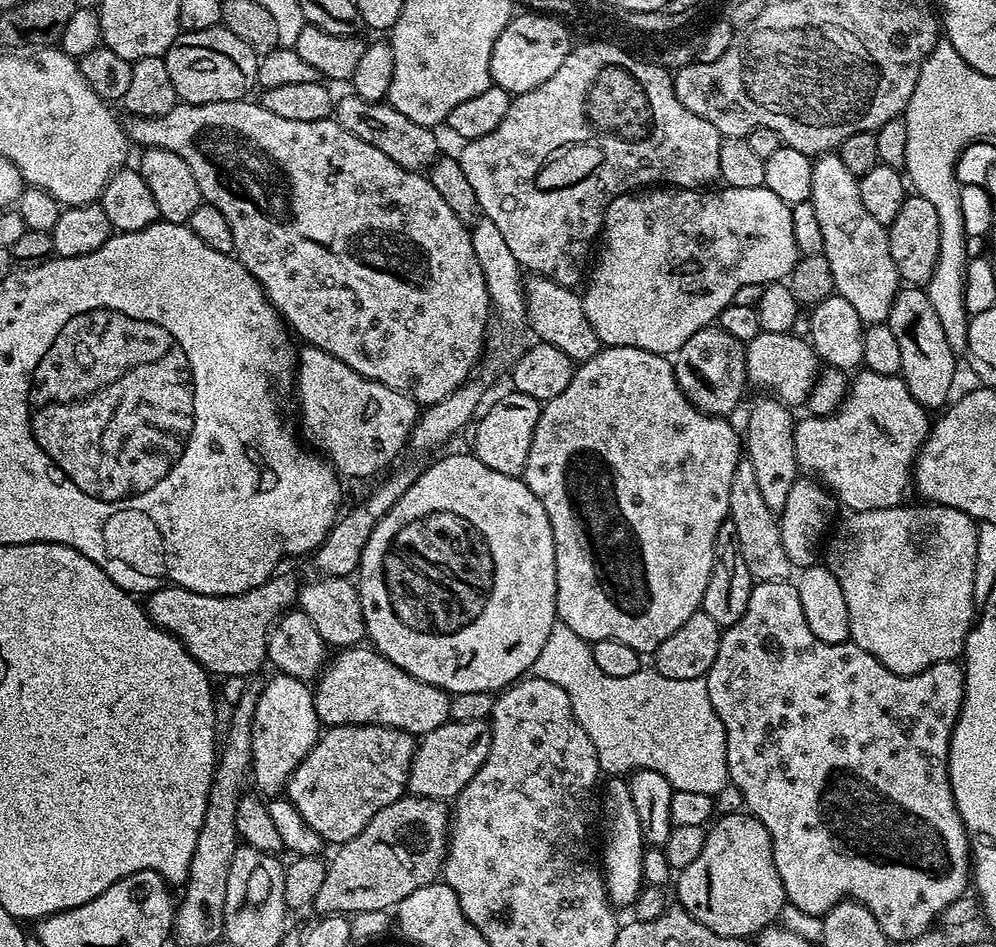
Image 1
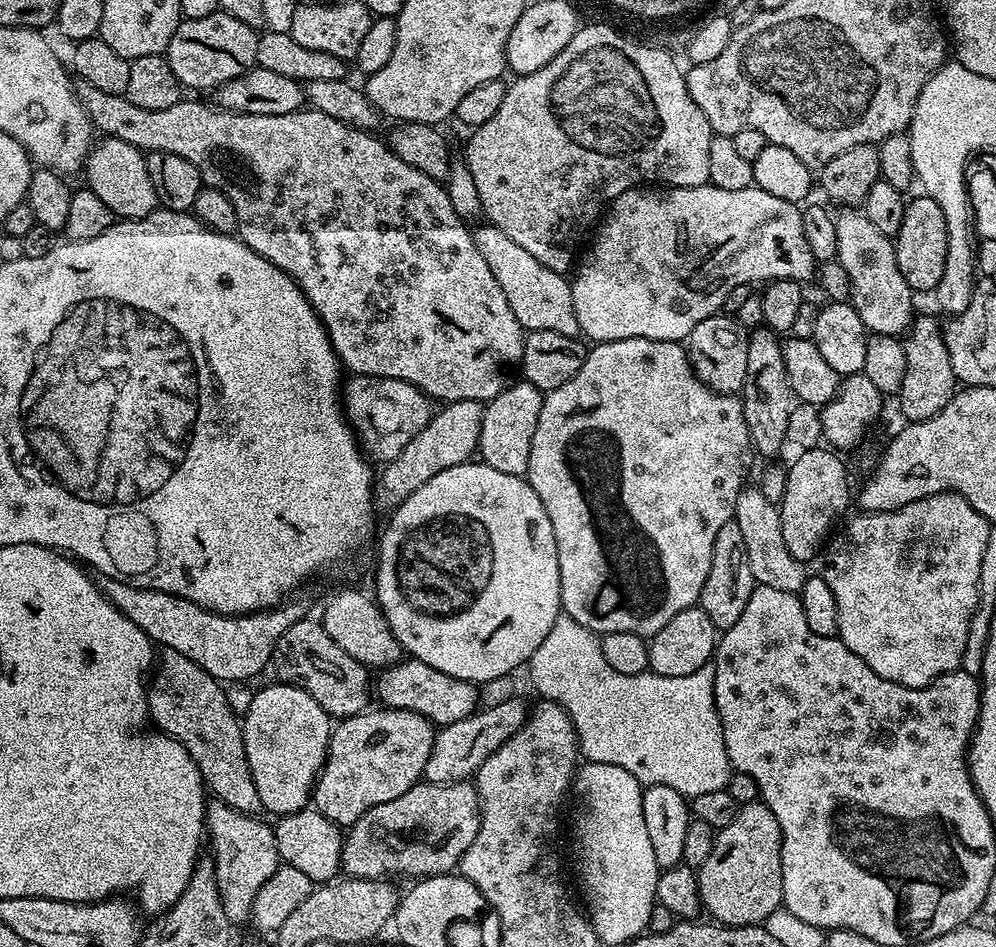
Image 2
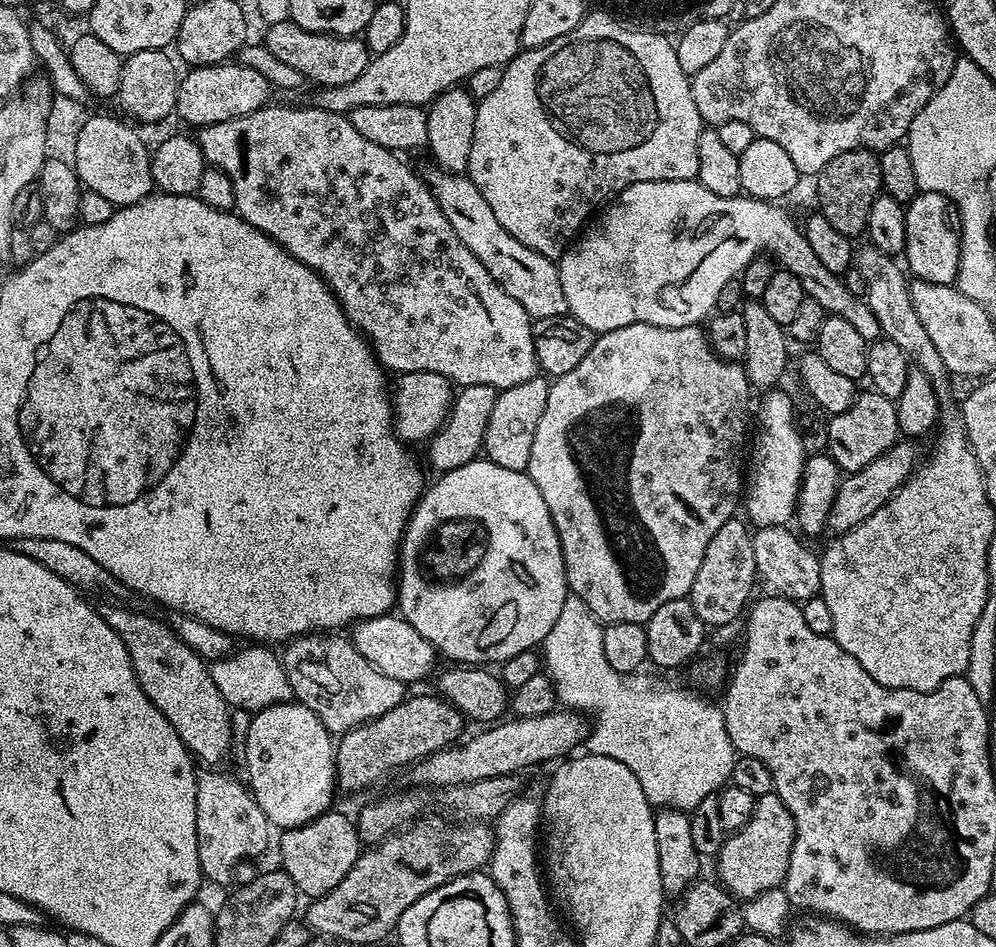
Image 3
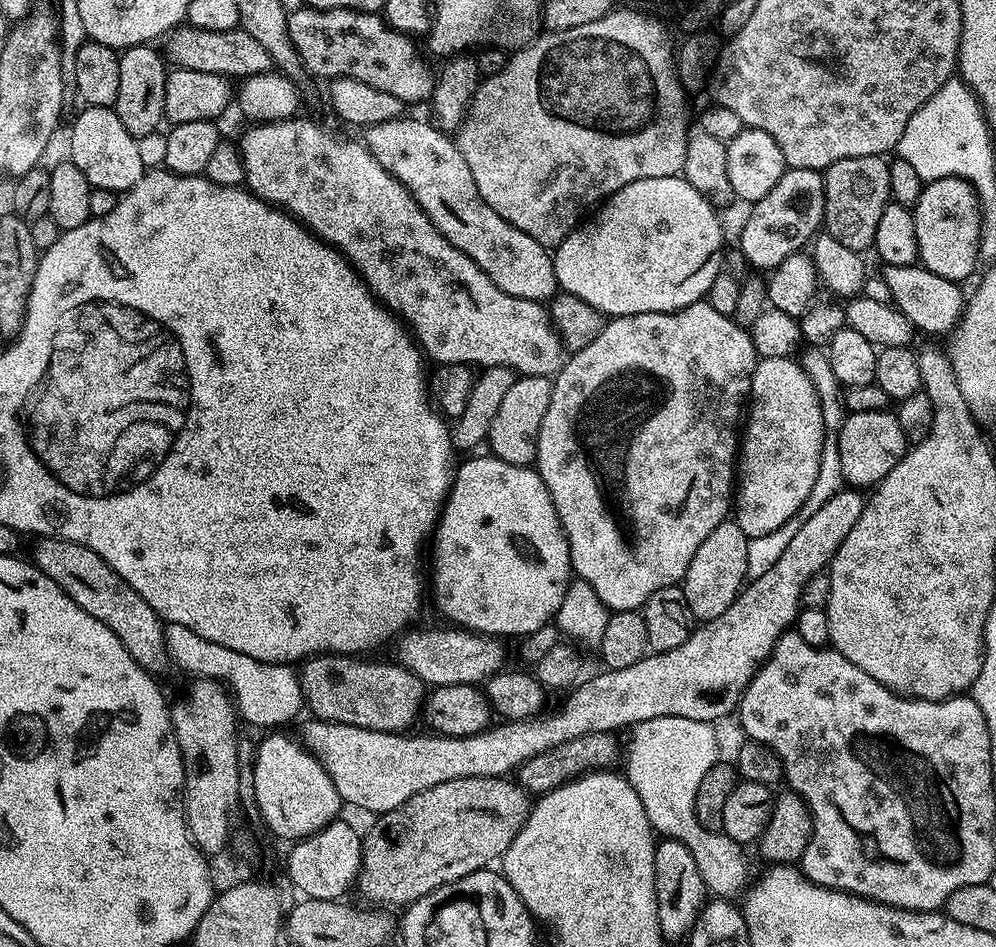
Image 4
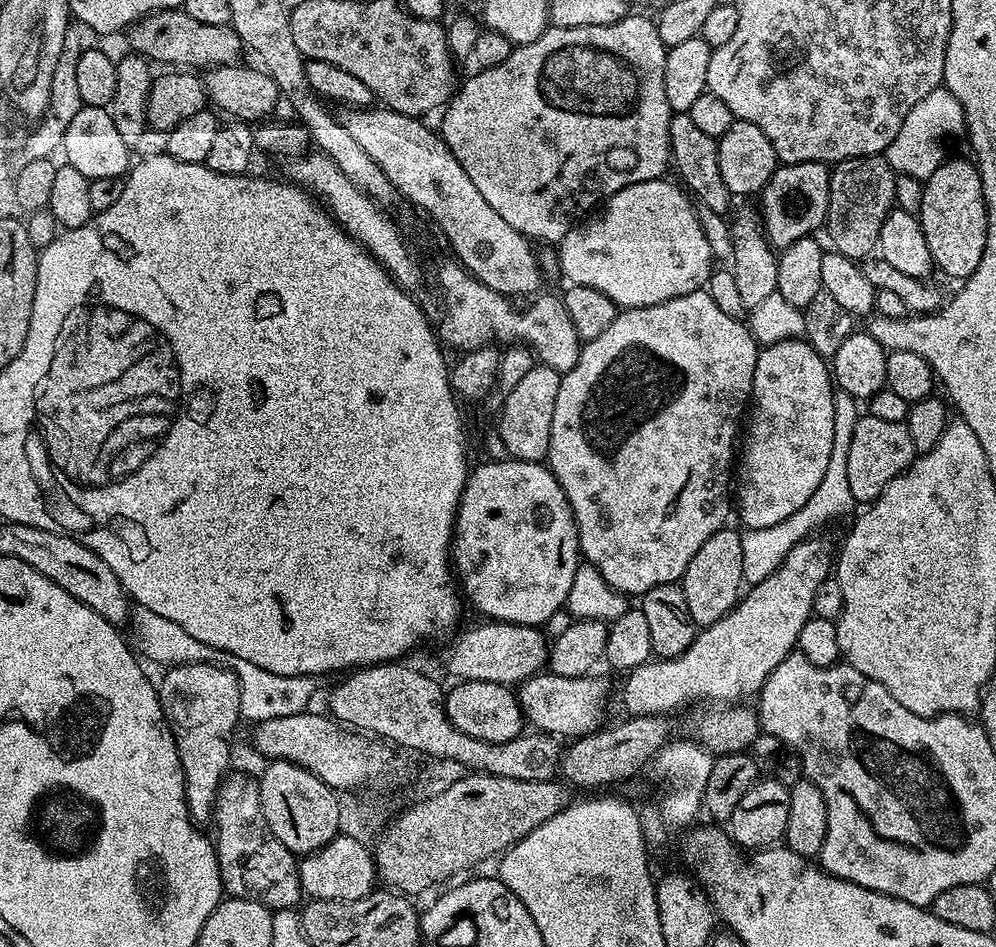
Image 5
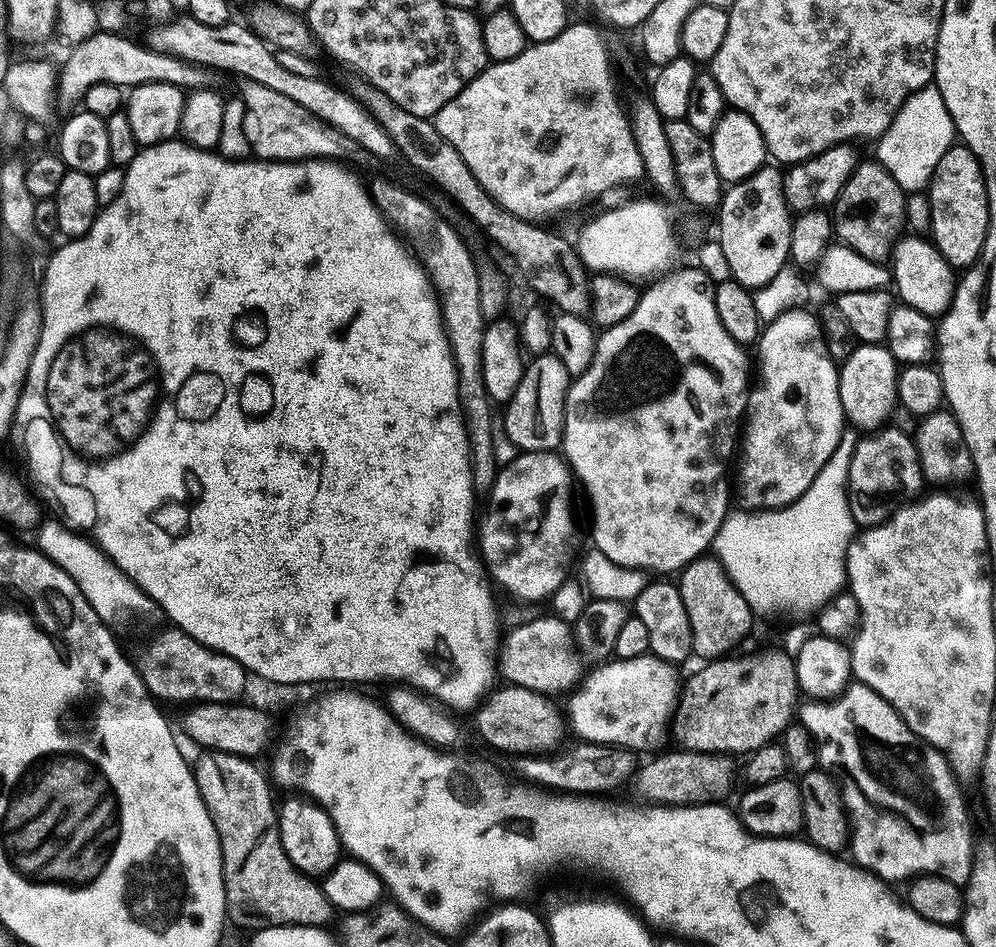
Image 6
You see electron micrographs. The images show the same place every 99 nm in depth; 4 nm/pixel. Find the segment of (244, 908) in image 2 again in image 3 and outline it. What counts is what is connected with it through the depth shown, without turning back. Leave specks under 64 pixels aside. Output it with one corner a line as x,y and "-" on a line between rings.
204,770
196,778
198,862
205,881
228,884
232,880
232,871
243,860
260,856
267,850
270,825
251,791
241,781
240,785
234,777
220,771
224,770

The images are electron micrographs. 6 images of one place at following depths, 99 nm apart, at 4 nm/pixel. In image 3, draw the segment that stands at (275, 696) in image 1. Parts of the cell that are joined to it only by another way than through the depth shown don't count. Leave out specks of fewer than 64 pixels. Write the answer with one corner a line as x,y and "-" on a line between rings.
299,702
275,704
255,713
250,722
250,734
242,746
244,764
248,767
247,787
252,797
262,806
269,825
283,830
300,827
318,818
333,807
332,795
337,795
336,750
334,736
318,722
318,714

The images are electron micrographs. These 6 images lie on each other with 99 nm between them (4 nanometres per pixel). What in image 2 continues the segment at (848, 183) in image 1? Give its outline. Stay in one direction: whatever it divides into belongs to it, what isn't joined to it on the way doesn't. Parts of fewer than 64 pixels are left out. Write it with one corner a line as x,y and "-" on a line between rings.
840,210
835,213
835,217
838,234
836,260
846,270
852,308
858,310
858,318
862,318
869,333
903,337
912,327
914,293
910,286
906,286
902,270
898,270
893,237
875,228
863,210

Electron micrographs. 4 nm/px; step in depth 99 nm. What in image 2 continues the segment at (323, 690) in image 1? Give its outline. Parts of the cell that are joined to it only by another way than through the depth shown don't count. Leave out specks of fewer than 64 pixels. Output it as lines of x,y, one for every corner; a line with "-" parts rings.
411,658
401,659
399,664
385,668
375,677
374,692
380,695
379,703
385,708
410,710
414,714
422,714
433,726
443,726
462,722
462,718
472,715
478,708
478,688
469,680
450,678
450,674
442,674
442,670
434,670
434,666
426,666
426,662

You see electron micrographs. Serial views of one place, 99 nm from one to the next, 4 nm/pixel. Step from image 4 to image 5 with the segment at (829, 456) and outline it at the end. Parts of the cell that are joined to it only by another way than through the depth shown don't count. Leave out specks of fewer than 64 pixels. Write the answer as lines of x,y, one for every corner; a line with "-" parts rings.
837,391
833,395
832,401
834,402
834,447
830,450
830,463
826,466
826,474
822,478
822,482
818,482
818,490
814,490
814,494
810,494
810,498
806,502
806,506
802,506
802,510
790,514
790,518
786,518
780,524
765,528
750,528
741,535
743,579
749,585
762,582
775,568
780,567
788,551
799,540
805,539
811,533
808,532
811,528
816,528
823,520
838,515
843,510
844,504
853,503
850,494
850,478
846,478
846,458
850,454
850,438
854,434
854,426
858,419
858,411
856,412
858,400
848,392

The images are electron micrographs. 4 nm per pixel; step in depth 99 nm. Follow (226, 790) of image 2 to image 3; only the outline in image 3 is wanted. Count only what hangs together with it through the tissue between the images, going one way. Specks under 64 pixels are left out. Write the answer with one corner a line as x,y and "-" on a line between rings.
112,602
99,605
98,611
104,617
105,622
122,638
126,650
130,654
130,662
134,666
134,674
150,702
158,706
158,710
174,726
178,738
186,745
189,752
197,761
200,760
204,766
220,766
228,756
228,751
234,748
232,743
232,731
230,730
230,718
232,717
232,708
224,701
222,694
218,694
218,686
214,686
209,665
186,642
178,638
178,634
172,629
169,623
159,620
156,616
147,616
144,612
139,612
136,608
123,608
120,602

